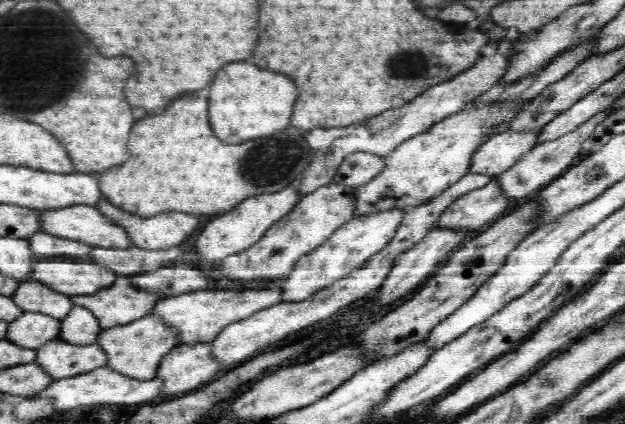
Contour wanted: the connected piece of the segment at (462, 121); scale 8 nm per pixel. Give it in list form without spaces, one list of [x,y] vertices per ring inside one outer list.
[[[472,100],[466,101],[458,112],[451,113],[445,117],[445,120],[433,124],[427,132],[413,136],[390,152],[383,171],[370,182],[358,187],[357,210],[353,212],[353,217],[365,216],[373,212],[377,214],[381,210],[393,208],[407,211],[432,202],[460,178],[466,176],[472,156],[479,150],[481,144],[497,131],[504,130],[504,127],[531,102],[533,100],[527,100],[521,106],[516,104],[474,106]]]

